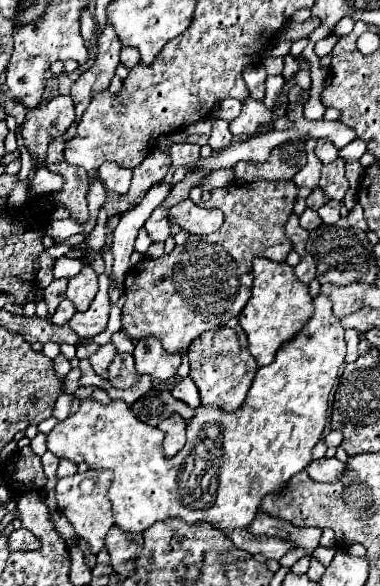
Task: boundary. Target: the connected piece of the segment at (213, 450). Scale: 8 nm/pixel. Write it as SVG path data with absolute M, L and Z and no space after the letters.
M320 294L314 298L314 308L314 316L304 330L280 348L272 364L258 368L242 406L236 412L222 416L222 432L192 432L190 424L188 442L176 458L164 456L164 434L134 418L130 408L120 400L110 402L108 406L94 400L82 400L80 410L58 422L48 434L50 452L72 462L86 462L92 470L114 472L114 482L108 492L108 498L112 498L114 522L132 536L142 534L154 522L164 522L168 518L180 518L188 524L208 522L220 530L248 528L260 510L262 498L266 494L282 494L288 480L312 462L312 448L322 438L328 420L328 396L344 362L346 342L344 328L340 318L332 314L328 296Z

